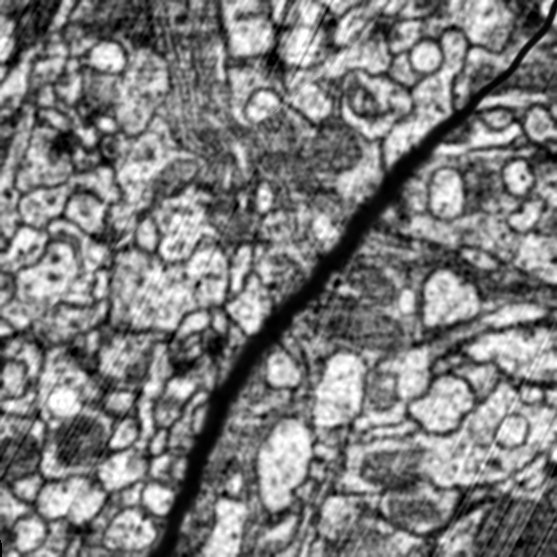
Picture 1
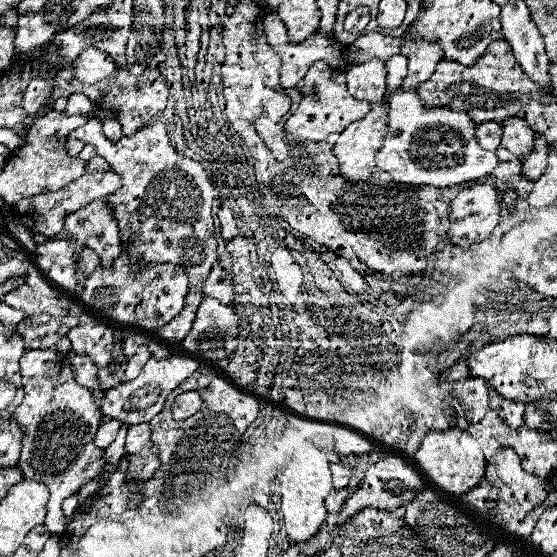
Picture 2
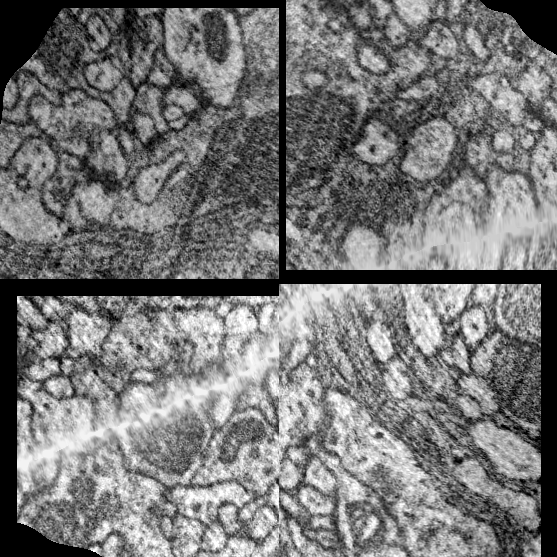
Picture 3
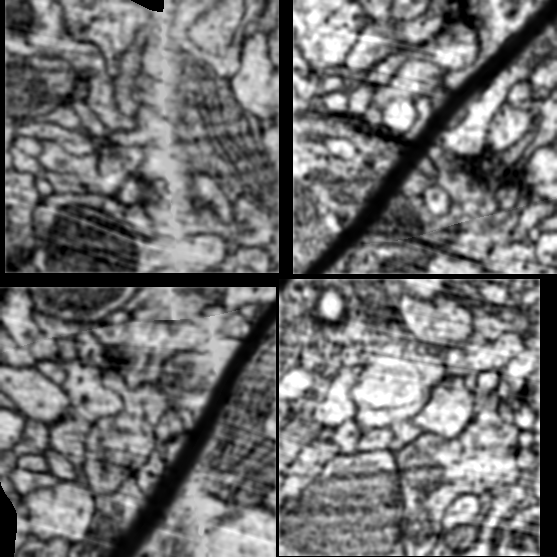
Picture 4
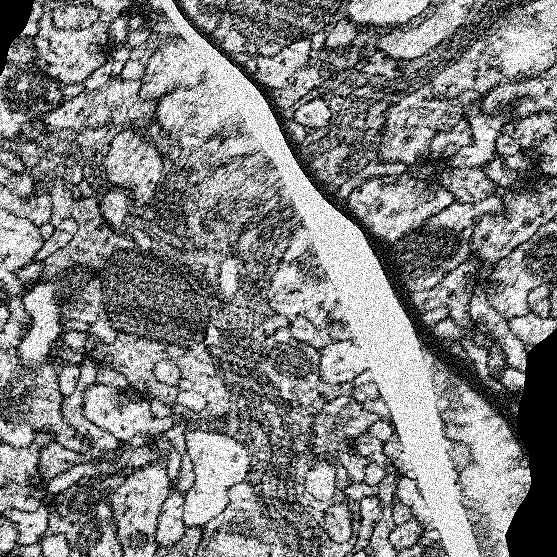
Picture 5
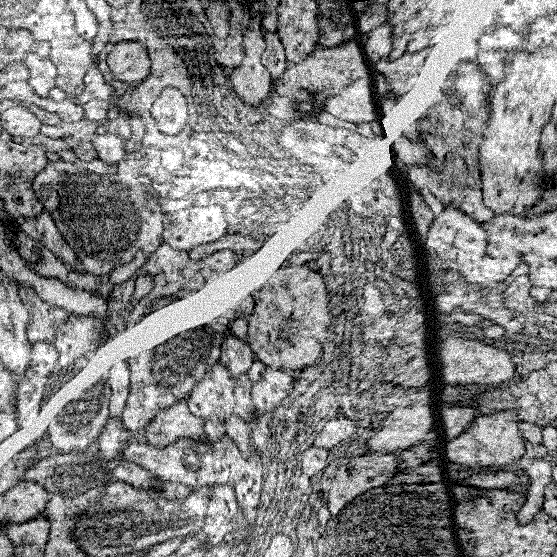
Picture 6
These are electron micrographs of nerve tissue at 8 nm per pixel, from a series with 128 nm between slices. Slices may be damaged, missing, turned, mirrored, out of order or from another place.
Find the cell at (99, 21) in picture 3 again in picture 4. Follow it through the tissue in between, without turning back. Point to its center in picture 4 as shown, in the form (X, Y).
(410, 4)

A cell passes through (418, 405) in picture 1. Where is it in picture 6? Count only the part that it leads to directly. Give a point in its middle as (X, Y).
(497, 443)

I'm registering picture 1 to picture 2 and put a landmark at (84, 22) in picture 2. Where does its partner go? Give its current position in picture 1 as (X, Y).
(76, 20)

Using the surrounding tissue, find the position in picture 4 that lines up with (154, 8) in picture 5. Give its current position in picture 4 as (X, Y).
(500, 444)

